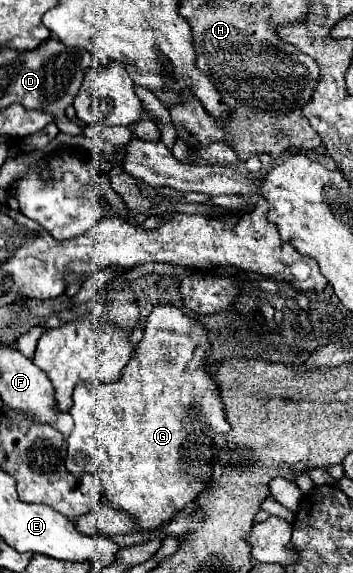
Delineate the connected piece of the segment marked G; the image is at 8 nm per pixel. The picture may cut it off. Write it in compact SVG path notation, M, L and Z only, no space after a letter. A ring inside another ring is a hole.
M155 306L153 312L147 318L147 326L145 326L145 334L141 338L141 342L135 348L135 356L129 360L129 364L123 368L121 378L113 384L77 384L75 392L73 392L73 408L71 408L71 416L75 420L73 432L67 438L67 468L69 472L79 478L81 474L95 474L103 486L103 494L109 500L111 508L121 510L125 514L129 514L135 524L137 524L137 532L153 532L157 530L161 524L169 522L177 512L181 512L189 502L193 502L211 482L211 446L213 446L213 438L217 434L225 434L229 432L229 424L225 424L225 412L221 408L221 400L217 400L217 388L213 388L213 380L209 380L209 376L205 376L205 368L201 368L201 364L205 364L207 360L207 352L209 352L209 340L207 340L207 332L203 328L201 322L191 320L189 316L183 314L181 308L175 306Z

